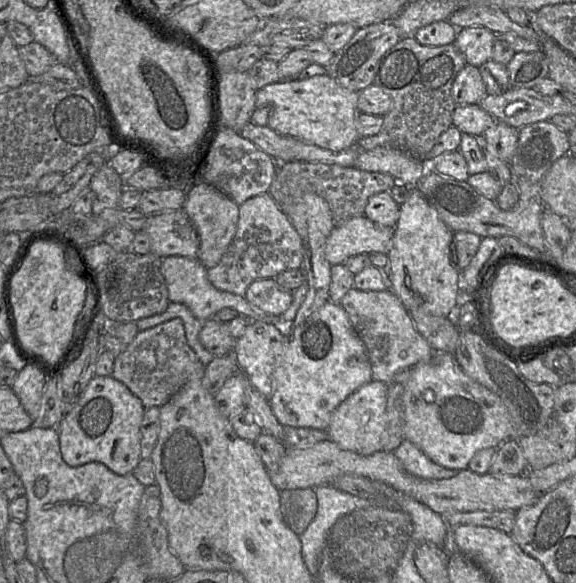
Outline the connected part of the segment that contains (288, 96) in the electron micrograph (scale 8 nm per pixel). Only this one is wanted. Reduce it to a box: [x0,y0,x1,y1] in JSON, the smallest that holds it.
[256,73,359,151]

